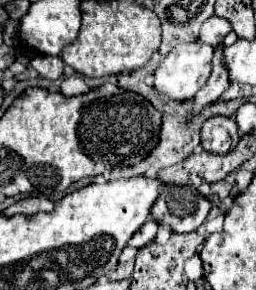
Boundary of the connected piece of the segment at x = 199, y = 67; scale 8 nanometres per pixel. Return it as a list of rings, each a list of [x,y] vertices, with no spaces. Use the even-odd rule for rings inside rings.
[[[201,42],[179,44],[155,70],[155,90],[171,100],[191,100],[211,76],[213,48]]]

